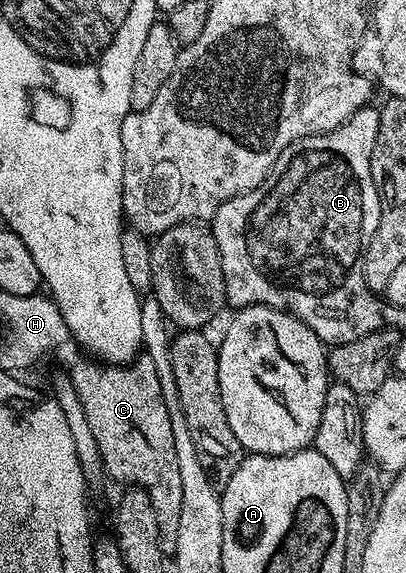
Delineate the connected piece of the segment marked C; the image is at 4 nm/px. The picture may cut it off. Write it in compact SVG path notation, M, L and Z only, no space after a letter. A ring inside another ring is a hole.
M145 355L135 357L128 365L101 365L94 359L85 360L69 367L68 374L80 397L80 403L83 404L88 424L92 427L106 476L111 482L123 481L123 486L137 487L148 495L152 507L156 509L156 523L160 523L163 550L172 551L176 547L176 530L180 527L180 502L184 495L180 488L180 467L176 463L172 419L162 398L160 379L156 379L156 365Z

